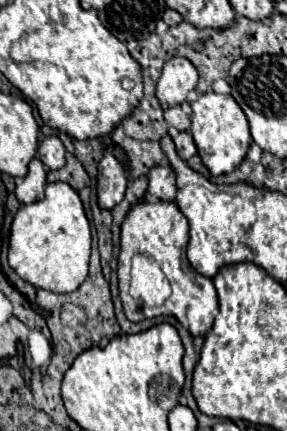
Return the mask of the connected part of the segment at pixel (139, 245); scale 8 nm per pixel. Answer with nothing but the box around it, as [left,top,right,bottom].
[118,202,218,336]

